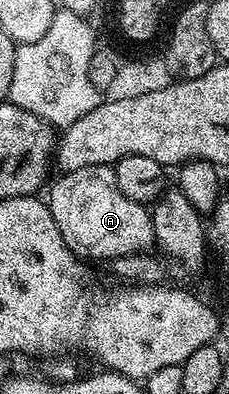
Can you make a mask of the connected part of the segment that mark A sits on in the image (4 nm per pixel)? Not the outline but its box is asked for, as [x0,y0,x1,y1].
[47,165,154,260]

